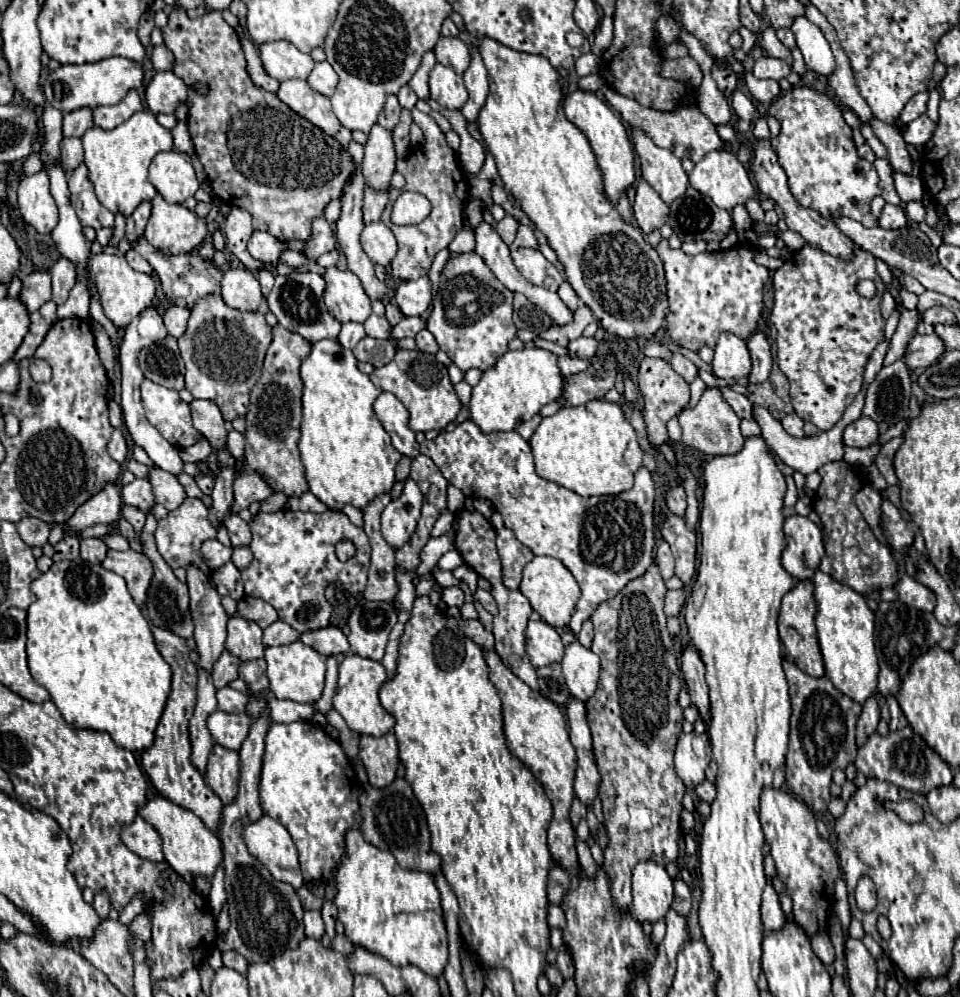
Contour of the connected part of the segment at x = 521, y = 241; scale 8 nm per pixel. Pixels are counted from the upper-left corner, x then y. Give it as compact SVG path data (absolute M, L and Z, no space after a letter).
M519 223L517 237L515 237L515 241L513 241L509 247L511 247L511 249L517 249L517 247L531 247L531 249L539 249L537 237L535 237L535 229L533 229L533 227L527 227L527 225L523 225L523 223Z

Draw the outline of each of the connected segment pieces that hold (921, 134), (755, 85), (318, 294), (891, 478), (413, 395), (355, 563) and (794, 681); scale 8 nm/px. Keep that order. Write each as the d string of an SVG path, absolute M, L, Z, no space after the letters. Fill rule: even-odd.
M921 115L915 121L911 121L909 125L901 127L901 135L903 135L905 143L915 145L915 147L927 145L927 141L933 137L933 131L935 131L935 123L927 115Z
M747 73L745 81L747 81L747 87L749 87L751 95L757 101L773 101L781 93L779 83L773 81L773 79L755 79L755 77L751 77L751 73Z
M293 273L287 277L277 275L275 285L273 285L269 299L267 299L269 309L285 329L299 333L301 337L305 337L311 343L321 341L325 337L337 337L341 323L337 319L333 319L329 315L329 311L325 309L323 289L325 289L325 281L321 275L315 275L315 273L303 273L303 275Z
M903 437L891 439L889 443L885 443L885 445L881 447L881 451L879 451L877 459L875 459L875 465L877 465L879 473L885 477L887 485L897 485L897 475L895 475L895 471L893 471L891 459L893 459L893 455L895 455L895 451L899 449L901 443L903 443Z
M397 351L395 359L389 365L383 365L373 371L371 381L381 387L383 391L393 393L409 411L409 427L413 431L431 431L431 429L445 429L451 421L455 421L461 401L449 381L447 369L435 361L433 355L423 351Z
M279 509L275 513L259 513L251 523L251 533L253 561L241 571L245 595L271 603L279 619L293 625L299 633L329 625L333 605L323 595L327 585L339 585L351 597L365 589L371 557L369 539L361 527L355 527L339 511L303 513ZM341 539L351 539L357 547L357 555L345 563L335 557L335 543Z
M783 659L783 671L789 683L793 707L787 751L787 785L813 811L825 813L831 799L829 785L833 771L853 763L853 757L857 753L855 725L861 715L861 705L835 689L827 677L815 679L807 673L801 673L789 659Z

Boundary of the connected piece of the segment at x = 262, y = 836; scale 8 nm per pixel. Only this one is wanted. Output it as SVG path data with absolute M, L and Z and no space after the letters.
M269 815L249 823L241 831L249 853L269 869L269 873L283 883L299 889L303 885L297 849L289 831Z

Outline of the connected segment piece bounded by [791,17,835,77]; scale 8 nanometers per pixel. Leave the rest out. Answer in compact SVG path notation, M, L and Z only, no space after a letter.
M795 17L791 23L791 31L797 39L797 47L803 53L805 65L823 77L833 75L835 57L821 29L815 23L811 23L807 17Z

